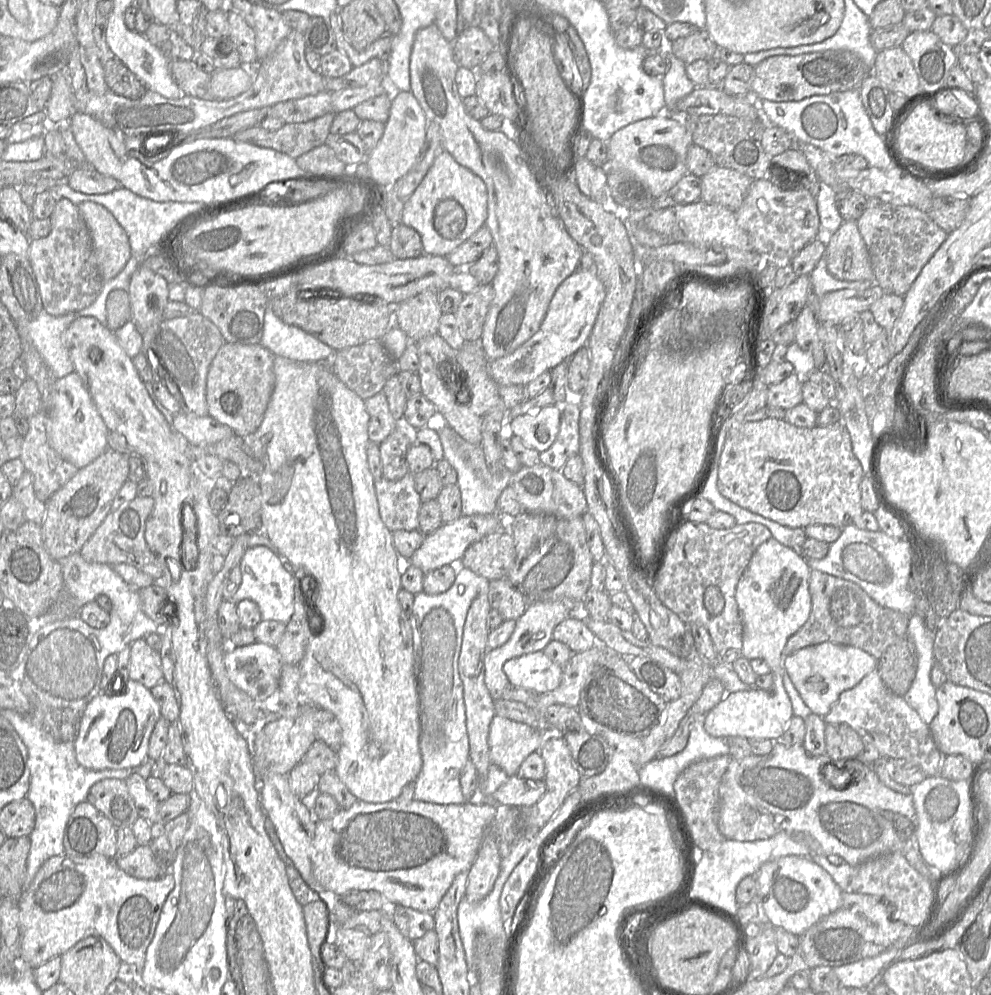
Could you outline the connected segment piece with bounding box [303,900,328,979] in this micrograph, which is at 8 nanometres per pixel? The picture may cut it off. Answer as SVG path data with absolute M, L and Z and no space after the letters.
M324 900L311 902L303 906L303 915L304 915L305 925L306 925L308 944L309 944L309 948L310 948L312 956L318 960L319 979L320 979L319 951L320 951L320 947L321 947L323 938L325 936L326 927L327 927L327 915L326 915L327 906L328 905L326 904Z

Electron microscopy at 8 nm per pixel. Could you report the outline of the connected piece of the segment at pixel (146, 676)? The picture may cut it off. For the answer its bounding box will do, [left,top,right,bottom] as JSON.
[129,638,164,690]

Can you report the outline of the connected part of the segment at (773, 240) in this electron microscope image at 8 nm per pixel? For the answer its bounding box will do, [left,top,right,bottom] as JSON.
[734,178,820,270]

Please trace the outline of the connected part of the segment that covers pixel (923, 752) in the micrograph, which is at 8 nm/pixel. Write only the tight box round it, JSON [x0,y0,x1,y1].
[823,669,943,777]

